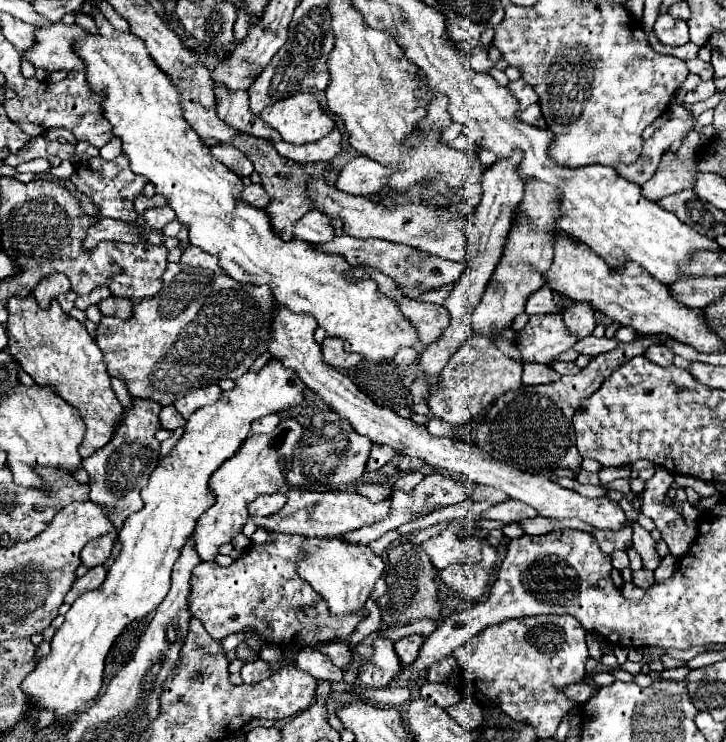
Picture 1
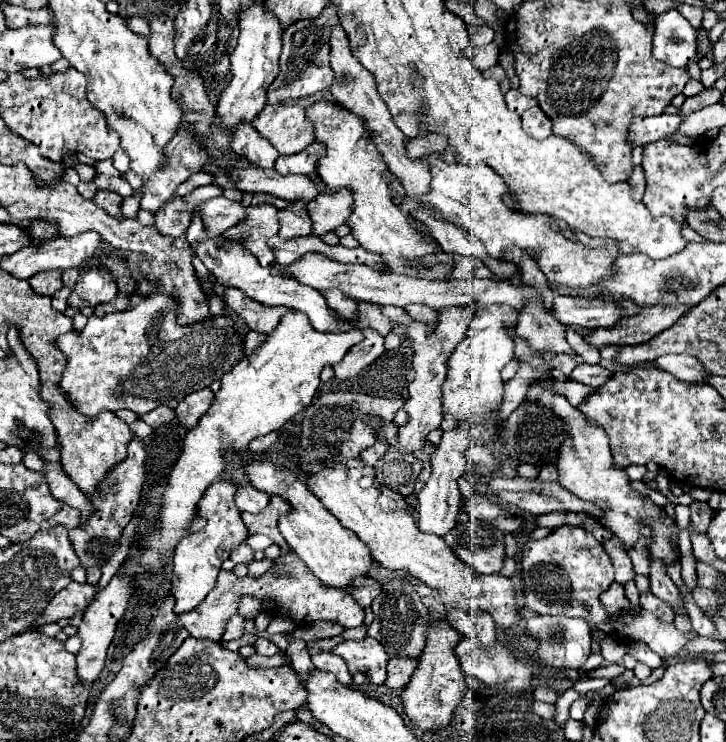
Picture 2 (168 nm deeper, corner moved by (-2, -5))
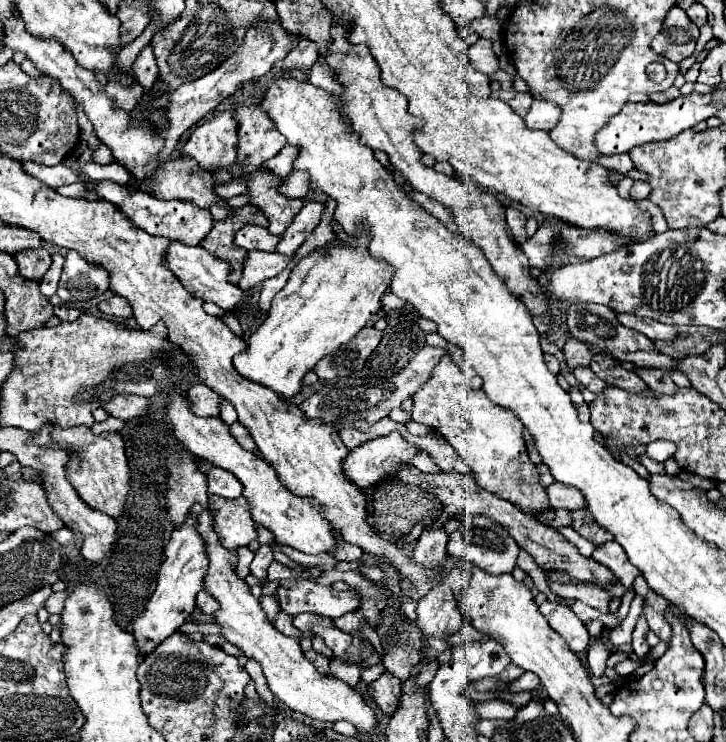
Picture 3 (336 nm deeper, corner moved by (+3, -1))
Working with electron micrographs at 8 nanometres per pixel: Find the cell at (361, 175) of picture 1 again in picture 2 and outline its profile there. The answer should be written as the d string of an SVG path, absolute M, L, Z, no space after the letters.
M341 188L341 192L321 194L317 200L309 202L307 212L313 220L313 234L321 236L327 230L335 230L349 220L353 212L353 192Z

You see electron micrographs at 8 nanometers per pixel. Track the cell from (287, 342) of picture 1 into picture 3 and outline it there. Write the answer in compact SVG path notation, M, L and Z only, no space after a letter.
M170 240L168 252L164 256L164 264L184 284L184 288L188 288L188 292L192 292L196 298L202 298L204 302L214 302L224 310L234 310L236 306L240 306L244 302L246 292L240 290L236 284L228 284L228 280L226 280L230 266L226 262L210 256L210 252L206 252L202 246L188 246L184 242Z

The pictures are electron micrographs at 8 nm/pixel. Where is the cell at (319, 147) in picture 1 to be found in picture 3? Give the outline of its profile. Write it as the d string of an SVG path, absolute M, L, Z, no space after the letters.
M286 144L272 160L264 162L262 166L264 166L268 172L272 172L274 176L284 178L284 176L288 176L288 172L292 170L292 162L296 160L296 156L298 156L298 148Z

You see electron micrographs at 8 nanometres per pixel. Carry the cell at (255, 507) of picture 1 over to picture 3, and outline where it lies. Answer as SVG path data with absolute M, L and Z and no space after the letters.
M212 468L208 472L208 494L216 494L216 496L232 500L232 498L242 496L242 484L230 472Z

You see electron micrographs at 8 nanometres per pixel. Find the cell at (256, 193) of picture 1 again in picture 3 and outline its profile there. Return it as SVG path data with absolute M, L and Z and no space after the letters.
M100 180L98 186L100 188L100 194L104 200L108 200L110 204L114 204L124 216L128 216L138 228L146 230L148 234L152 236L164 236L168 240L180 240L184 244L190 244L190 246L198 246L206 234L212 230L212 216L208 210L202 210L202 208L196 208L194 204L188 204L188 202L182 202L182 200L160 200L160 198L154 198L150 194L144 194L144 192L128 192L124 186L112 182L112 180Z

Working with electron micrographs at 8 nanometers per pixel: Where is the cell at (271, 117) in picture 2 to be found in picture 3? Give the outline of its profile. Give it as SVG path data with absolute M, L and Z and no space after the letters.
M254 104L238 106L234 110L234 120L238 124L236 162L242 166L244 174L250 174L260 168L260 164L276 156L276 152L280 152L280 148L286 144L284 136L280 136L280 132L272 128L272 120L268 120L268 116L264 116L264 112L260 112L260 108L256 108Z

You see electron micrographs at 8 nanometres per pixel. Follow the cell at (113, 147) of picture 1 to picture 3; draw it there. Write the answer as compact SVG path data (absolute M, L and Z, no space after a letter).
M100 144L96 150L92 150L92 160L96 164L112 164L112 154L110 154L110 148L106 148L104 144Z

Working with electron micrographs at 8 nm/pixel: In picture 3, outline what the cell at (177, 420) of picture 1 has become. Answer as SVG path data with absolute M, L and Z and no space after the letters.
M114 394L106 404L104 410L110 416L122 418L122 420L130 420L136 416L142 416L148 408L148 398L142 396L134 396L134 394Z

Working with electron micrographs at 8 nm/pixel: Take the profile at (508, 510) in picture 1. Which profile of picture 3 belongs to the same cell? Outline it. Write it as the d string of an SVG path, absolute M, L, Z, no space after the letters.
M576 510L576 512L572 512L572 518L574 518L572 528L574 528L580 536L584 536L586 540L590 540L590 542L594 542L594 544L604 544L604 542L612 540L612 534L608 534L608 530L600 528L598 522L594 520L594 516L588 514L586 510Z

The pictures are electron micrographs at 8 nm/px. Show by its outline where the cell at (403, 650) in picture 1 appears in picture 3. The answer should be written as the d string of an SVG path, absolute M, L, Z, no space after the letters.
M384 672L378 680L374 680L368 688L372 700L376 702L376 706L386 714L392 716L392 712L396 712L396 708L400 706L400 696L402 696L402 686L400 680L396 680L396 676Z

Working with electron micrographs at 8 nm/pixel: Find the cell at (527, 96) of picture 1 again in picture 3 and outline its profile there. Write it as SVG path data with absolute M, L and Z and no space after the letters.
M500 90L500 92L498 92L498 98L504 100L504 102L508 102L522 118L528 114L528 110L530 110L530 106L532 106L532 102L534 102L532 94L528 94L528 92L524 94L524 92L516 92L516 90L508 90L508 92Z

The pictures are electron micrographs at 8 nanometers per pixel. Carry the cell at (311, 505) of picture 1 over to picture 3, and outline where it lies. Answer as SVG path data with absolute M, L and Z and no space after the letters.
M210 496L210 512L214 516L216 534L224 538L226 548L234 550L256 540L256 528L248 512L248 500L242 496L234 500Z

